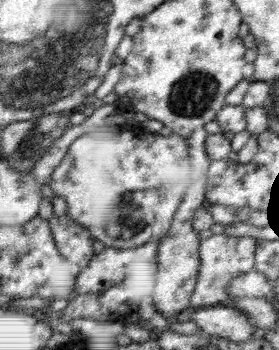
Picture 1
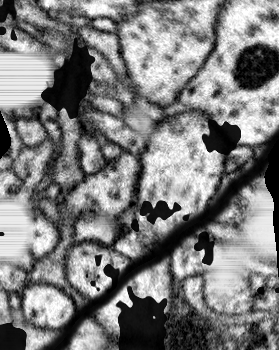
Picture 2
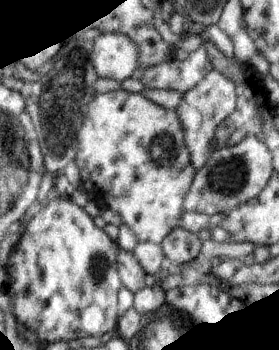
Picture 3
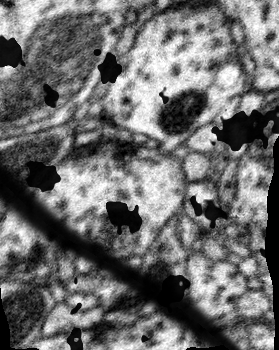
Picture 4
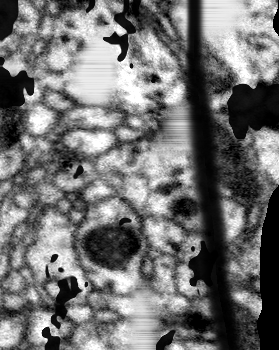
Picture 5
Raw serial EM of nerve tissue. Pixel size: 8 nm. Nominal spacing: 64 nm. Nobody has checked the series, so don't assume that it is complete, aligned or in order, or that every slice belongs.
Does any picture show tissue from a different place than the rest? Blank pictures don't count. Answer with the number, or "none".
2

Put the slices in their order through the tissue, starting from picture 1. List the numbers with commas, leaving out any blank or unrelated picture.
1, 4, 3, 5

